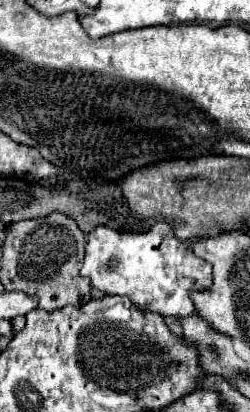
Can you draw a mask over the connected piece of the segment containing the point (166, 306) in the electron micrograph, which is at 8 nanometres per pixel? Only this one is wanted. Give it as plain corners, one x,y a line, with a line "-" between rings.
166,222
150,226
148,234
118,232
108,226
98,226
88,234
84,266
80,274
92,280
92,286
104,294
126,296
140,312
158,312
162,316
186,318
194,316
196,308
190,292
208,290
212,286
212,266
194,254
192,240
178,240

